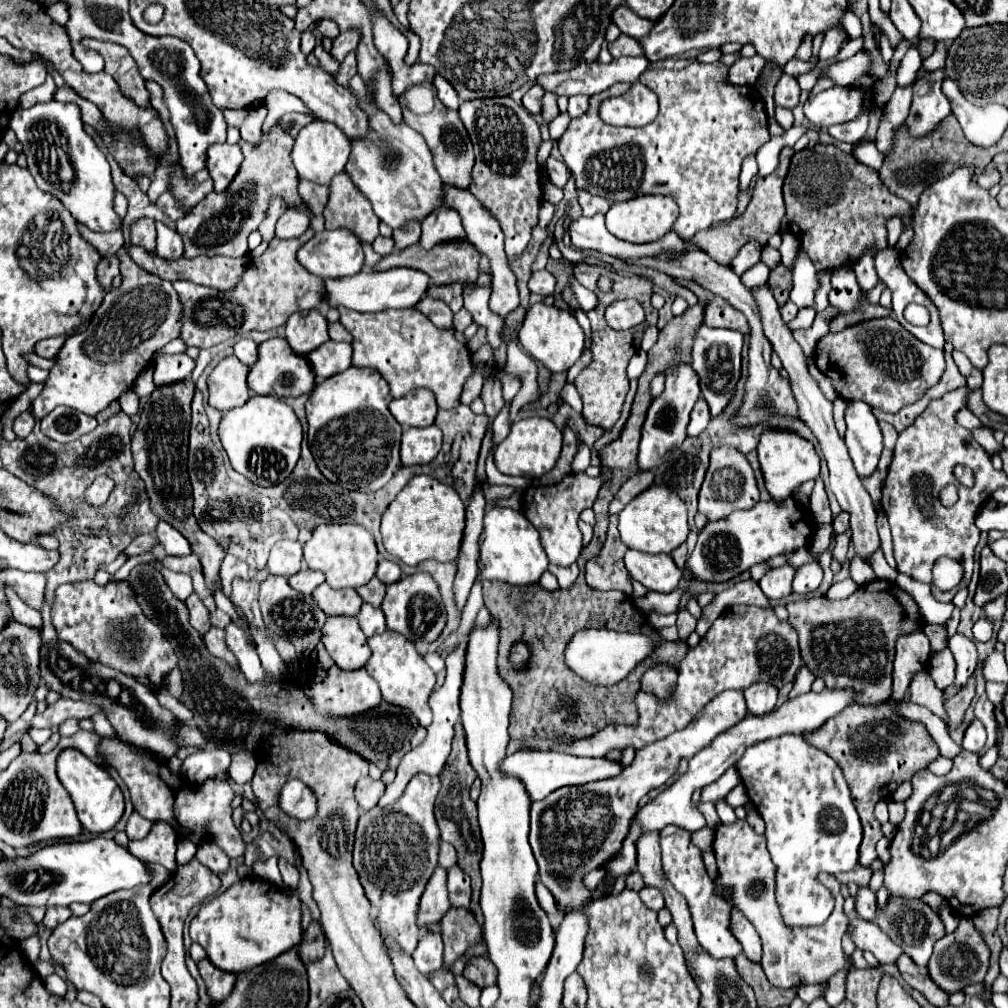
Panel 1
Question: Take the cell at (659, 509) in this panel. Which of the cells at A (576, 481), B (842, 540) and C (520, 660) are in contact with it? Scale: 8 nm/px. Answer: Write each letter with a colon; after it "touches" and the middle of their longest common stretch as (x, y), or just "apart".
A: apart
B: apart
C: apart

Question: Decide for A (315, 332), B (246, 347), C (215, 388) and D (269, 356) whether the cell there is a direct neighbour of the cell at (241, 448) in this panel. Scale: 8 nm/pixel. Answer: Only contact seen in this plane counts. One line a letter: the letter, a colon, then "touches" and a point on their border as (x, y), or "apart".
A: apart
B: apart
C: touches (238, 406)
D: touches (268, 395)

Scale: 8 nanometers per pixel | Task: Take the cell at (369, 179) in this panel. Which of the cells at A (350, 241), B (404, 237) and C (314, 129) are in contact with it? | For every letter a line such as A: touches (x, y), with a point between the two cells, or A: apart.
A: apart
B: touches (406, 225)
C: touches (349, 153)

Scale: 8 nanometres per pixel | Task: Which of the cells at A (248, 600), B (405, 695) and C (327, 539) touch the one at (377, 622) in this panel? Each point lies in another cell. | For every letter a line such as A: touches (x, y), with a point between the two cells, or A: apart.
A: apart
B: touches (377, 634)
C: apart

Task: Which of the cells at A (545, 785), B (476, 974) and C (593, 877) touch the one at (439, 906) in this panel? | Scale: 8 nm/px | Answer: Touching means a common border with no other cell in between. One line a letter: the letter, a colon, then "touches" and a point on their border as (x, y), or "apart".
A: apart
B: apart
C: apart

